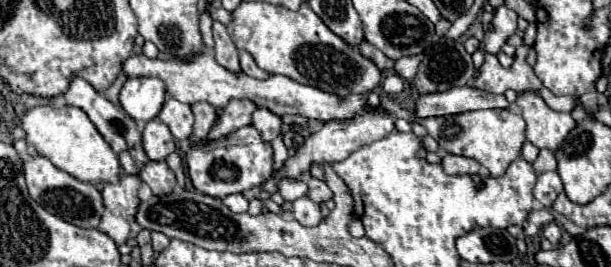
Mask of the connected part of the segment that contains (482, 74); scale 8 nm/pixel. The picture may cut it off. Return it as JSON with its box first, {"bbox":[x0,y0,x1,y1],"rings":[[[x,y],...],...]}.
{"bbox":[473,43,543,93],"rings":[[[525,43],[518,47],[511,69],[505,69],[495,55],[485,53],[485,63],[479,67],[479,75],[473,81],[473,87],[487,93],[505,93],[507,89],[517,93],[539,91],[543,85],[526,62],[529,49],[530,46]]]}

